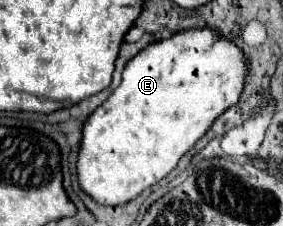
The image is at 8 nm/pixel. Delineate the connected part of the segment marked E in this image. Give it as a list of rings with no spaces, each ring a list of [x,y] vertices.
[[[189,29],[189,31],[183,31],[183,33],[177,33],[169,39],[163,39],[163,41],[155,41],[151,45],[147,45],[145,49],[141,49],[123,69],[123,81],[121,85],[111,93],[111,97],[99,105],[83,123],[83,137],[81,137],[81,143],[79,143],[79,153],[77,153],[77,179],[79,179],[79,187],[91,197],[95,199],[97,203],[101,205],[123,205],[131,199],[135,199],[141,191],[145,191],[147,187],[155,185],[157,181],[161,181],[163,177],[167,177],[177,161],[195,145],[195,141],[211,127],[213,119],[219,117],[223,111],[227,111],[231,105],[235,105],[241,97],[241,91],[243,91],[243,83],[245,83],[245,73],[247,73],[247,67],[245,67],[245,55],[241,53],[241,49],[231,43],[229,39],[223,39],[219,37],[215,31],[211,29]]]

